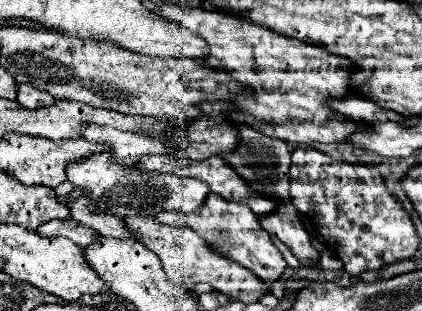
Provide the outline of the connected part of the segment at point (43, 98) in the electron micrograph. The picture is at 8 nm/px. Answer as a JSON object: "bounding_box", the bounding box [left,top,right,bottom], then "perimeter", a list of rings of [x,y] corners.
{"bounding_box":[17,85,55,109],"perimeter":[[[19,85],[17,103],[23,105],[23,107],[33,109],[33,107],[45,107],[45,105],[51,105],[51,103],[55,103],[55,99],[53,99],[47,91],[35,89],[33,85]]]}

